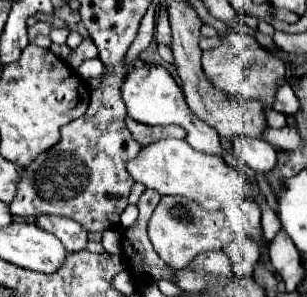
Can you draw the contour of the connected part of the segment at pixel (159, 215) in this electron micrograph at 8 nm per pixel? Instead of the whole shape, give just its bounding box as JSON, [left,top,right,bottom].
[148,195,226,269]

